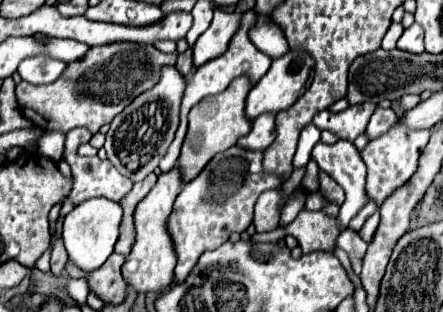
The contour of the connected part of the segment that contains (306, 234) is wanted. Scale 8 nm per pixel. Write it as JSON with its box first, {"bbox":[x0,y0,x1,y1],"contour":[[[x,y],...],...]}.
{"bbox":[252,209,341,253],"contour":[[[303,209],[289,227],[277,228],[268,233],[256,233],[252,236],[257,243],[277,242],[287,233],[293,235],[299,241],[299,247],[303,253],[311,251],[331,251],[335,247],[337,235],[341,233],[339,227],[335,227],[335,217],[327,217],[321,211],[307,211]]]}

